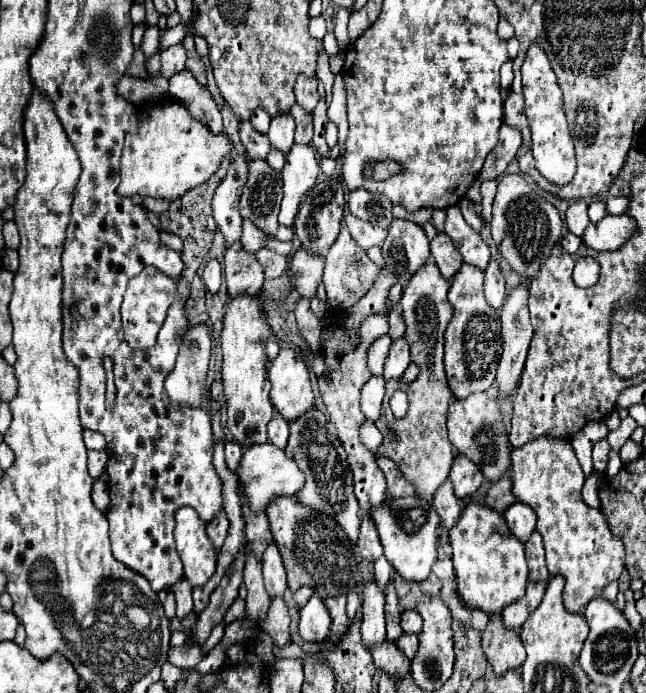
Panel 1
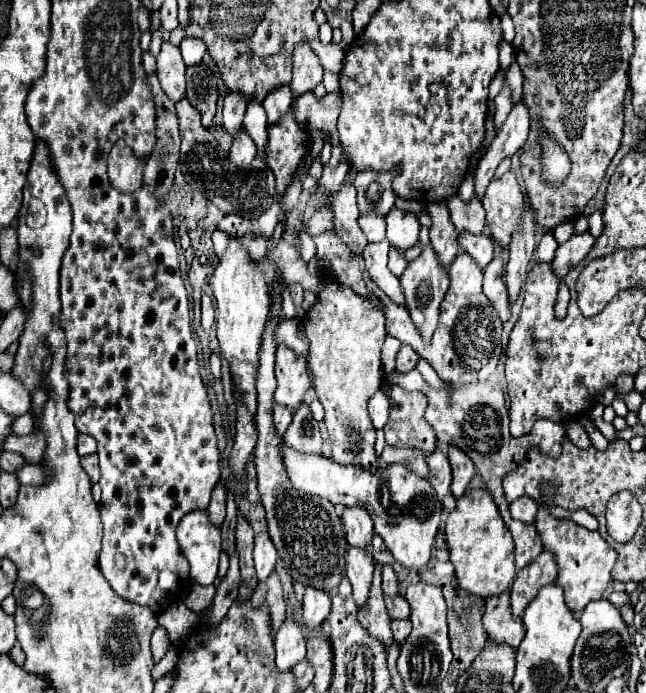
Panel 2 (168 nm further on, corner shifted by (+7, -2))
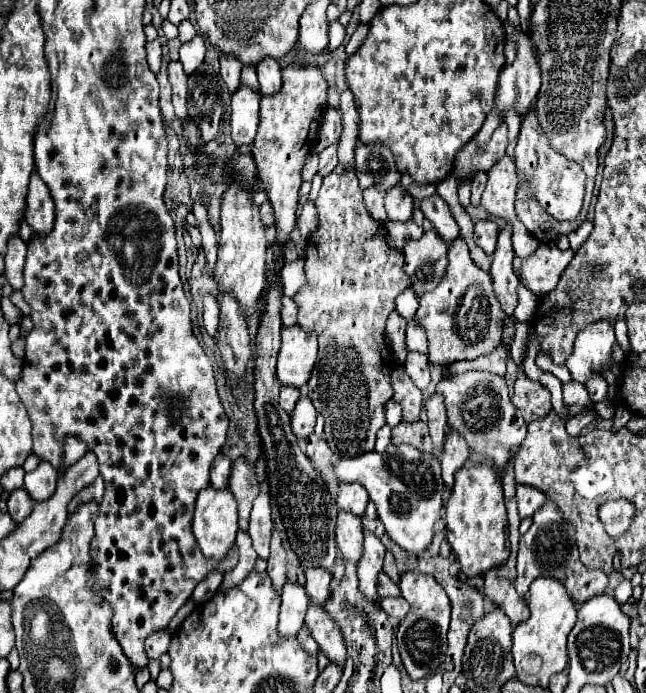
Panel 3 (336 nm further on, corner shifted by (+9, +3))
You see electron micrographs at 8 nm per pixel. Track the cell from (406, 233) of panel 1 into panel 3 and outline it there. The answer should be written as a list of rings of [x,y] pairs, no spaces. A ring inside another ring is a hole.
[[[400,185],[386,191],[386,213],[390,221],[408,221],[412,219],[412,195]]]

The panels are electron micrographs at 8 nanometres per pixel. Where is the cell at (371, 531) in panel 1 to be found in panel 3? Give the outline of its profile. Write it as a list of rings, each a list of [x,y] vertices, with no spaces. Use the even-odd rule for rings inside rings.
[[[340,483],[336,503],[340,509],[362,517],[368,503],[368,491],[360,487],[360,483]]]

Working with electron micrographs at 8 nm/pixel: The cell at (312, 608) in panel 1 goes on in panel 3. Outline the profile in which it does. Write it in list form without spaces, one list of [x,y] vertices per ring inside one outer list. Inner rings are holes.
[[[310,567],[306,569],[306,593],[310,597],[312,603],[322,605],[328,595],[330,595],[330,583],[332,583],[332,573],[330,571],[322,571],[322,567]]]

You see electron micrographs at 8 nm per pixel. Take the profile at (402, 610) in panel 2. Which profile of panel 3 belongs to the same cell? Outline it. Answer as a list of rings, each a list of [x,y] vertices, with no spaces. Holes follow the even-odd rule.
[[[380,571],[378,575],[378,595],[380,597],[398,597],[400,595],[400,587],[388,579],[388,575],[384,575],[384,571]]]

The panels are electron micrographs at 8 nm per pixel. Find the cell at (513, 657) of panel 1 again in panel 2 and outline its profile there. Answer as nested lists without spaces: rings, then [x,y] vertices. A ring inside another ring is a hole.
[[[510,592],[486,600],[486,612],[482,622],[488,640],[494,640],[494,644],[506,644],[510,648],[518,648],[518,644],[522,642],[524,624],[510,612]]]

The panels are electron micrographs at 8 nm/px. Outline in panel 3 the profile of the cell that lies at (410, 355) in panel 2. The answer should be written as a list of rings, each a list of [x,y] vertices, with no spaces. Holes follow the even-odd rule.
[[[408,353],[404,371],[410,375],[410,379],[424,391],[430,383],[430,363],[428,357],[422,353]]]

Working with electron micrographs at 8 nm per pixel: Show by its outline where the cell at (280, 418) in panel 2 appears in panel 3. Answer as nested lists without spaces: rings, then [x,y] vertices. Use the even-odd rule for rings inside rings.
[[[282,387],[282,391],[280,391],[280,407],[286,413],[292,413],[292,409],[294,409],[298,399],[300,399],[300,389],[296,389],[296,387]]]

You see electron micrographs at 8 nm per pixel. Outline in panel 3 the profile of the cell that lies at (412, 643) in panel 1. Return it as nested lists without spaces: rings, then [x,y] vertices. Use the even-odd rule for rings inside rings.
[[[396,597],[396,599],[380,599],[382,609],[396,621],[402,621],[408,613],[408,601],[404,597]]]

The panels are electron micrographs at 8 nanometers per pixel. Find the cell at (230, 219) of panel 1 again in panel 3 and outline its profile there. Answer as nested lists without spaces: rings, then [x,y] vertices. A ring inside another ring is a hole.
[[[240,83],[240,91],[232,95],[230,127],[232,127],[232,139],[238,147],[252,145],[254,141],[258,129],[258,103],[260,93],[244,83]]]

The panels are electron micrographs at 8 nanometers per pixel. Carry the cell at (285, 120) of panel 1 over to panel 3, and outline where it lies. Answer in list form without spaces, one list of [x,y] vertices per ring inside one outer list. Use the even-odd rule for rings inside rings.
[[[264,59],[260,67],[256,67],[258,73],[258,83],[260,83],[260,93],[262,95],[274,95],[282,87],[280,79],[280,65],[276,59]]]

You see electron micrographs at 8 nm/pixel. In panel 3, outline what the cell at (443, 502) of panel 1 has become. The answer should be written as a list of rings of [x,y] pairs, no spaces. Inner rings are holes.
[[[430,395],[428,401],[424,403],[424,411],[428,415],[428,427],[430,427],[430,437],[434,441],[434,455],[440,457],[444,437],[446,437],[446,407],[444,407],[444,397],[442,395]]]

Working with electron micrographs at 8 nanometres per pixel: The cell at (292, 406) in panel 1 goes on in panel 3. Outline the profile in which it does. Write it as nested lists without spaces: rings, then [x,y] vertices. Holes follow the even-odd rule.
[[[300,325],[282,327],[282,347],[278,353],[278,367],[276,367],[276,375],[278,375],[280,383],[294,385],[294,387],[306,385],[310,379],[314,361],[316,361],[316,353],[318,353],[318,343],[316,343],[314,331],[304,331]]]

